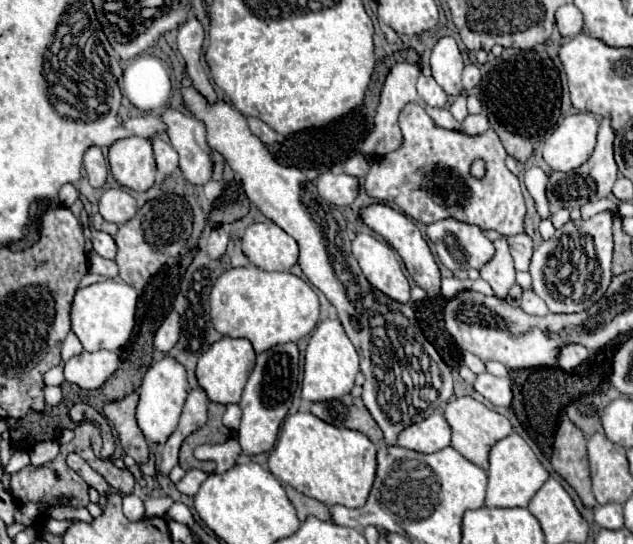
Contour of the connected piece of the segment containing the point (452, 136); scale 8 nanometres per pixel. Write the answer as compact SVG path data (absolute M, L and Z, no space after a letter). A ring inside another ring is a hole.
M407 104L401 112L401 132L403 132L403 144L395 150L385 154L383 158L375 160L367 178L365 178L365 190L367 196L397 206L407 216L421 224L431 224L443 218L457 218L467 224L475 224L481 230L497 230L503 236L513 236L525 232L525 202L521 196L519 180L517 176L505 166L505 148L499 140L499 136L493 130L487 130L479 136L469 136L459 130L447 130L433 122L433 118L419 106L419 104ZM475 158L483 158L487 162L487 174L485 180L473 180L469 176L469 164Z

